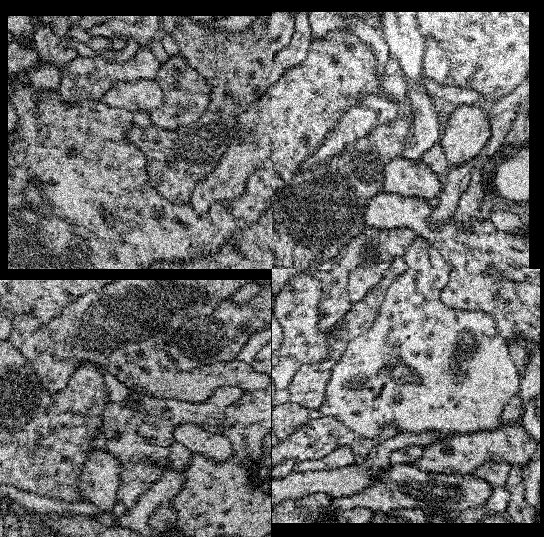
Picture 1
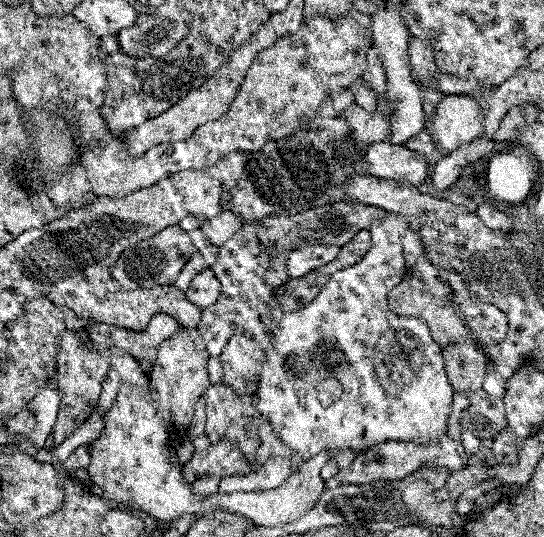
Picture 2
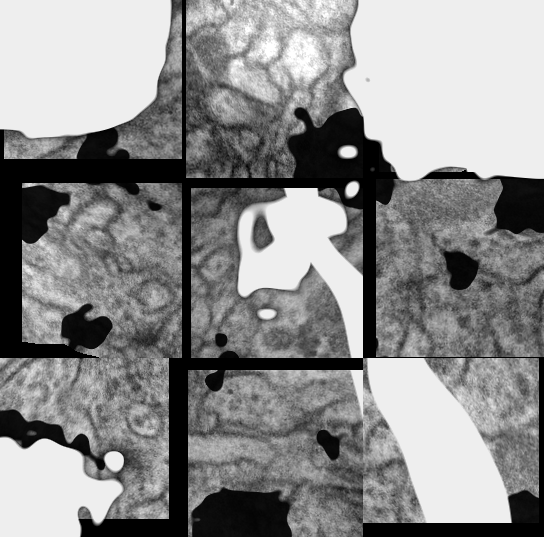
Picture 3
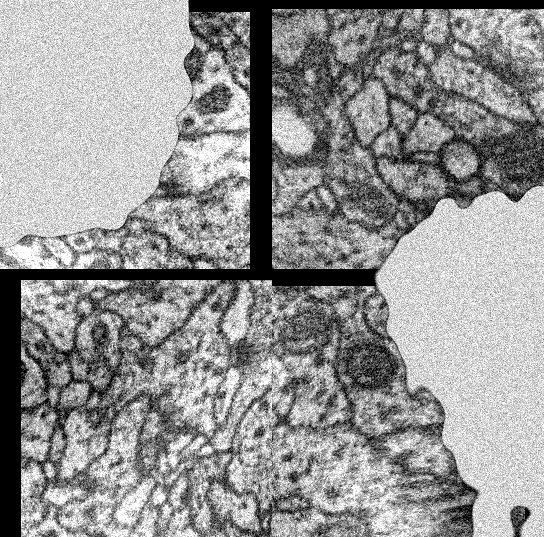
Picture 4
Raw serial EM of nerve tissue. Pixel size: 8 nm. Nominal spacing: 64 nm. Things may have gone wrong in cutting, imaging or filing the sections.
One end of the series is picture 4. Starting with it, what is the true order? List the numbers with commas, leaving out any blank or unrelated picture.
4, 3, 1, 2

